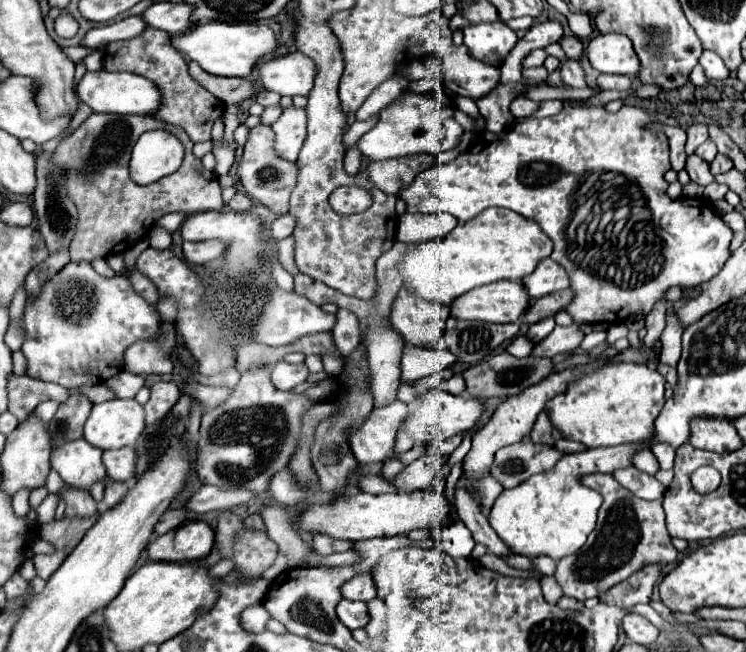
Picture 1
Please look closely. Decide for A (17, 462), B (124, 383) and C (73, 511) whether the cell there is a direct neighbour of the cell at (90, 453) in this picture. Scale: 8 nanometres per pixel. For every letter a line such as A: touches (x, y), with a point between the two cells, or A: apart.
A: touches (50, 459)
B: apart
C: touches (77, 488)

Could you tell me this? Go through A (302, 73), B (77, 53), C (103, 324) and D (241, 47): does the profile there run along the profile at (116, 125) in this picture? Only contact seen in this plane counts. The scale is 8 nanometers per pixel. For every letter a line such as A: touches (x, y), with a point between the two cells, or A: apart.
A: apart
B: apart
C: touches (80, 260)
D: apart

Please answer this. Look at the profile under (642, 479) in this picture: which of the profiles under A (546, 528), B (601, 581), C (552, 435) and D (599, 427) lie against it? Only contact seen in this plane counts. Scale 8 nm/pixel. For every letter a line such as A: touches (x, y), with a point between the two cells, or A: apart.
A: touches (622, 468)
B: touches (632, 492)
C: apart
D: apart

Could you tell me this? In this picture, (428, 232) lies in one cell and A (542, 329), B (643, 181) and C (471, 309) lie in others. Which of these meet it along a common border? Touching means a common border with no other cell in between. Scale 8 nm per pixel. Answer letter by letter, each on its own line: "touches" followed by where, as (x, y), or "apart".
A: apart
B: touches (436, 212)
C: apart

